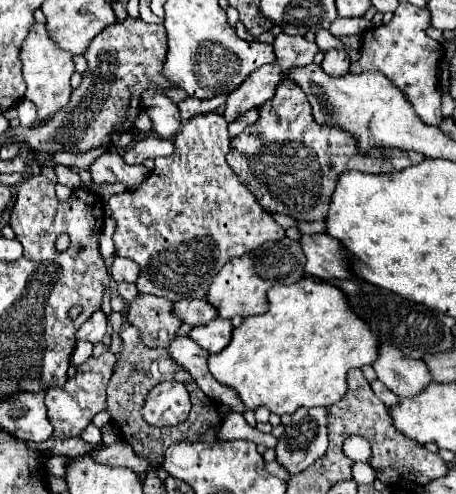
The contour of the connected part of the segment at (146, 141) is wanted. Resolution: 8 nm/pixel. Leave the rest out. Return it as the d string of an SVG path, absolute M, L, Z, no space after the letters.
M148 136L138 140L130 150L124 152L124 162L128 164L142 164L146 158L158 158L158 156L170 156L174 152L174 142L164 140L158 136Z

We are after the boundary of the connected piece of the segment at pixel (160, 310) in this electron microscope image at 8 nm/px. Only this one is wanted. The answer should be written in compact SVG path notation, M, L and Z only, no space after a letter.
M142 294L130 302L126 320L140 330L144 344L150 348L168 348L182 326L182 320L174 316L174 302L152 294Z

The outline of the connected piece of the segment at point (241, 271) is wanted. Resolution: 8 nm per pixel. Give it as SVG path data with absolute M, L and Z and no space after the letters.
M284 238L284 240L278 240L278 242L266 242L262 244L258 250L254 252L248 252L240 258L232 258L232 262L228 262L220 274L216 274L210 290L208 290L208 302L212 306L218 308L218 314L220 318L234 318L236 314L240 316L254 316L254 314L264 314L268 310L268 288L276 282L280 284L294 284L298 280L302 280L306 276L304 272L304 266L306 266L306 256L302 252L302 246L298 240L290 240L290 238Z

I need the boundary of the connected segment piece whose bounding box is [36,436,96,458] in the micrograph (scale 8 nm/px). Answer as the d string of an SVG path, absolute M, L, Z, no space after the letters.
M76 436L76 438L70 438L70 440L52 440L52 438L48 438L46 442L36 444L36 448L44 450L44 452L50 452L50 454L68 454L68 456L76 458L76 456L88 452L88 450L94 450L96 446L90 446L80 436Z

